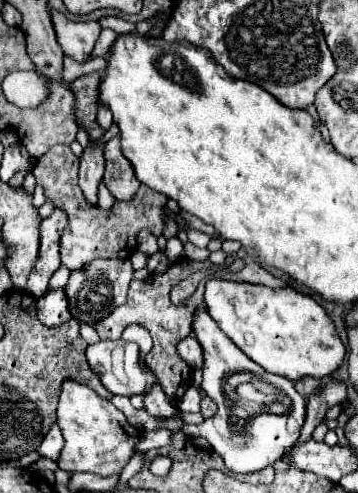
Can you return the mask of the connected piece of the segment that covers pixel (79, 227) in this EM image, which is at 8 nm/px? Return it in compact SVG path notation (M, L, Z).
M55 145L33 167L37 183L45 187L45 197L53 199L55 207L63 209L69 215L69 225L65 227L61 237L61 263L67 269L81 269L93 259L127 259L135 251L137 233L141 229L149 229L157 237L161 235L163 205L167 203L167 197L163 193L141 185L133 199L117 201L109 211L103 211L101 207L91 207L91 203L87 203L87 199L79 191L77 163L77 155L73 155L67 145Z

